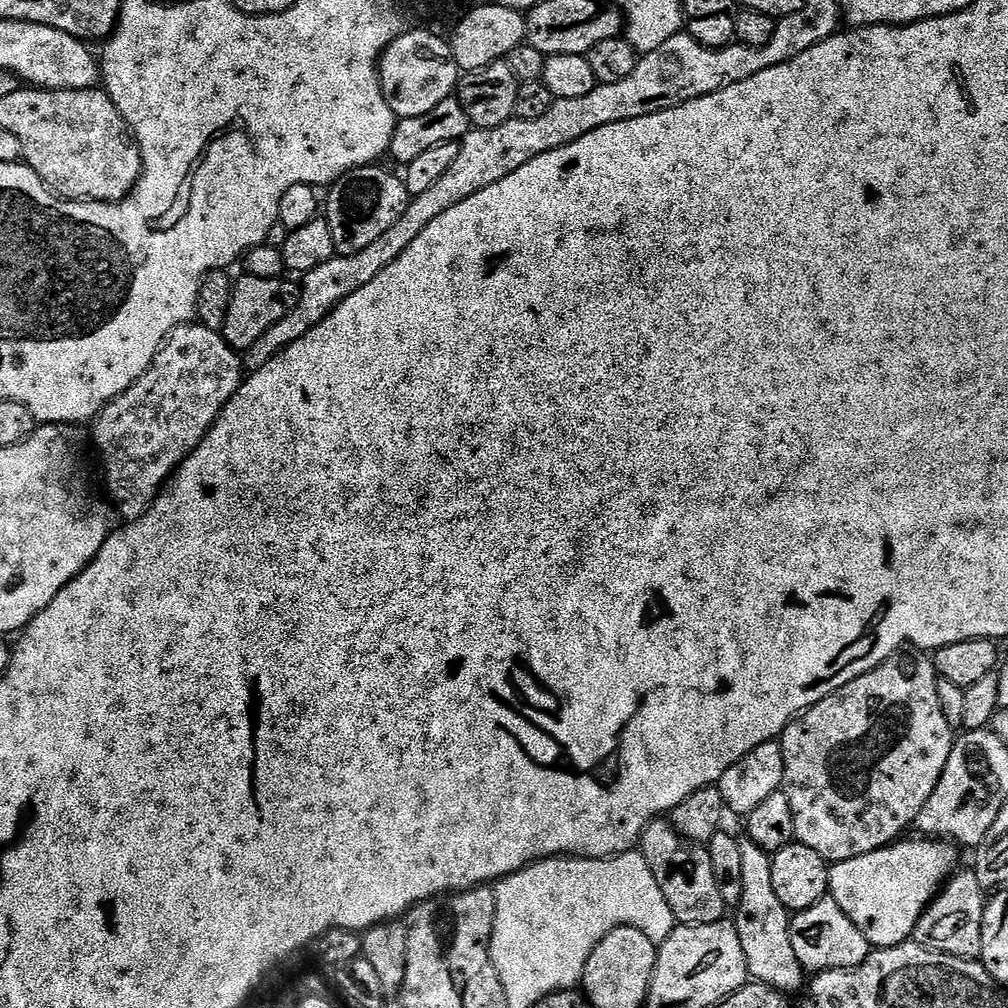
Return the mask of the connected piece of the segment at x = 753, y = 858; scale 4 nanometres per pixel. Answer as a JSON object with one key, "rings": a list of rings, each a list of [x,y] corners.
{"rings":[[[744,838],[740,840],[742,850],[742,882],[744,890],[742,892],[742,902],[735,913],[734,927],[740,936],[742,948],[746,954],[748,963],[748,974],[753,981],[761,984],[769,984],[771,988],[785,994],[793,994],[804,984],[806,973],[804,967],[798,962],[798,954],[794,954],[794,942],[790,942],[790,926],[792,921],[790,913],[782,902],[778,902],[778,894],[774,894],[774,874],[772,873],[771,855],[758,847],[753,840]]]}

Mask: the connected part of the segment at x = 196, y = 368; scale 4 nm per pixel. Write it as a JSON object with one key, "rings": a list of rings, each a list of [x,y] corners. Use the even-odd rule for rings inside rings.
{"rings":[[[199,322],[178,324],[161,344],[160,352],[146,374],[142,374],[142,378],[138,378],[101,410],[91,425],[92,440],[100,451],[104,480],[120,511],[121,521],[137,520],[148,512],[148,507],[164,491],[188,453],[200,445],[202,438],[206,438],[210,426],[220,417],[220,411],[240,389],[241,383],[241,357],[225,342],[220,332],[210,330]]]}

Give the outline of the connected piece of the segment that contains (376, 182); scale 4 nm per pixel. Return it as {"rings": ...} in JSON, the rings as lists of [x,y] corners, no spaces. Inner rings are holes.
{"rings":[[[380,167],[353,168],[327,189],[326,219],[331,237],[334,238],[334,246],[341,256],[366,250],[370,242],[382,238],[382,234],[386,234],[386,230],[390,230],[390,226],[394,226],[394,222],[406,214],[410,197],[403,179],[397,173],[395,176]]]}

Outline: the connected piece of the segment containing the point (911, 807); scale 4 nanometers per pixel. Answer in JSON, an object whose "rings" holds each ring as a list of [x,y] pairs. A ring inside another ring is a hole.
{"rings":[[[916,650],[897,652],[896,655],[891,656],[886,662],[882,662],[874,670],[854,678],[854,682],[847,684],[841,692],[830,694],[826,698],[822,698],[822,702],[818,702],[813,708],[807,708],[805,712],[801,712],[796,719],[789,722],[786,730],[778,737],[784,759],[782,791],[786,794],[786,798],[790,798],[790,810],[794,810],[796,840],[810,846],[810,850],[814,850],[814,854],[818,854],[828,861],[829,865],[846,862],[850,858],[858,858],[862,854],[870,854],[874,850],[886,848],[889,844],[899,841],[907,833],[904,831],[915,825],[916,815],[920,813],[922,806],[926,806],[930,794],[934,794],[934,786],[938,786],[938,782],[942,778],[954,743],[954,729],[950,726],[950,722],[946,722],[946,714],[942,714],[942,706],[938,702],[936,665],[929,657],[927,660],[924,656],[927,655]]]}

